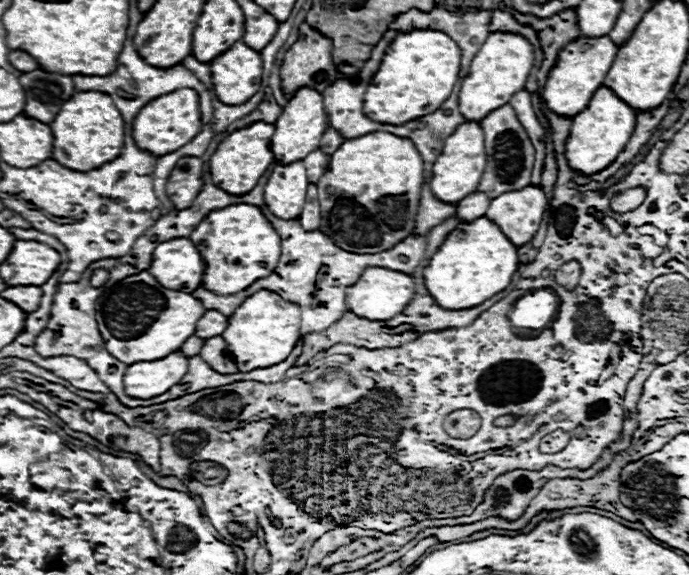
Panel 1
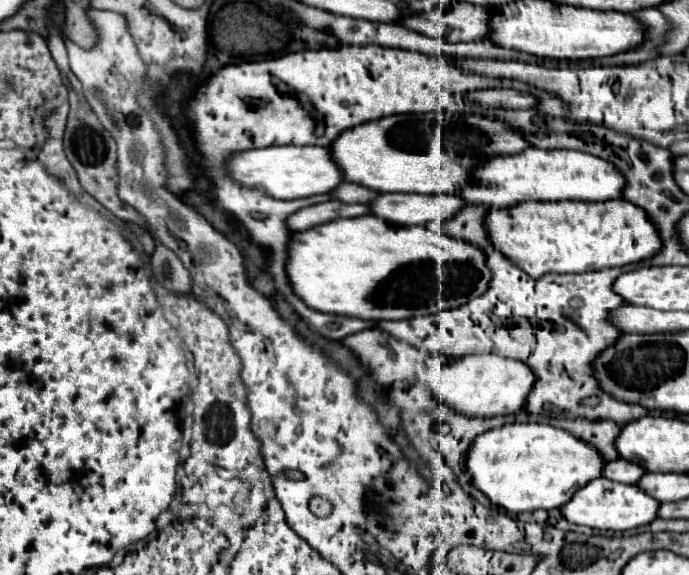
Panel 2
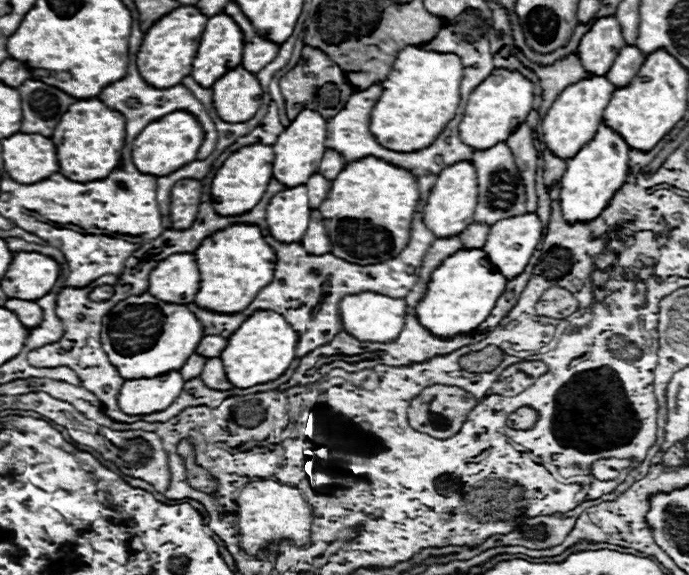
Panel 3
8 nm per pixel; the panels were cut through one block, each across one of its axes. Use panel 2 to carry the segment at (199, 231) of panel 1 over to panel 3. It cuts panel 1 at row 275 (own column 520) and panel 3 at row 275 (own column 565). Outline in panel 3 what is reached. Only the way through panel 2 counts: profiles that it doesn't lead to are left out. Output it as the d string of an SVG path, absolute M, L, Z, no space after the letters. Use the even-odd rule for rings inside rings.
M230 224L210 234L194 254L198 258L198 270L202 270L202 282L194 302L220 314L244 310L254 300L254 294L270 284L276 270L276 252L266 244L260 228L252 224Z

